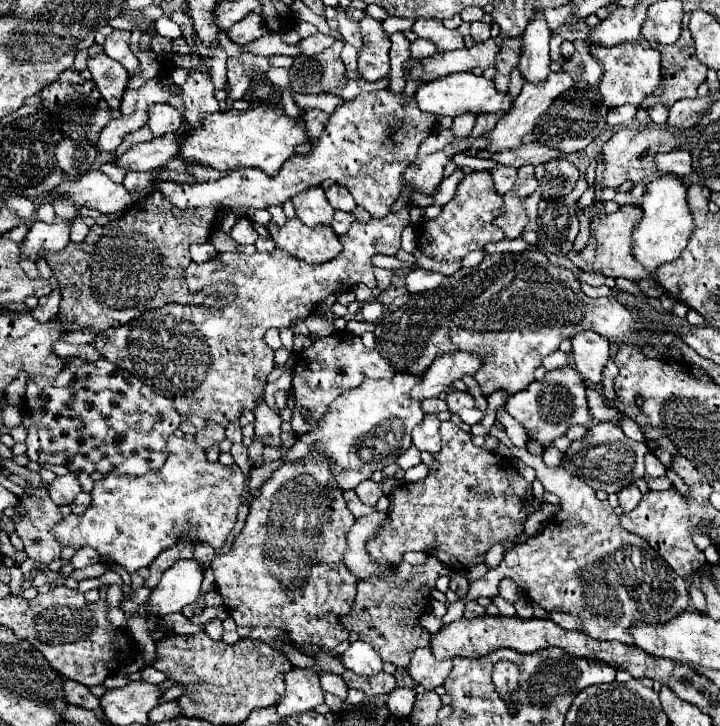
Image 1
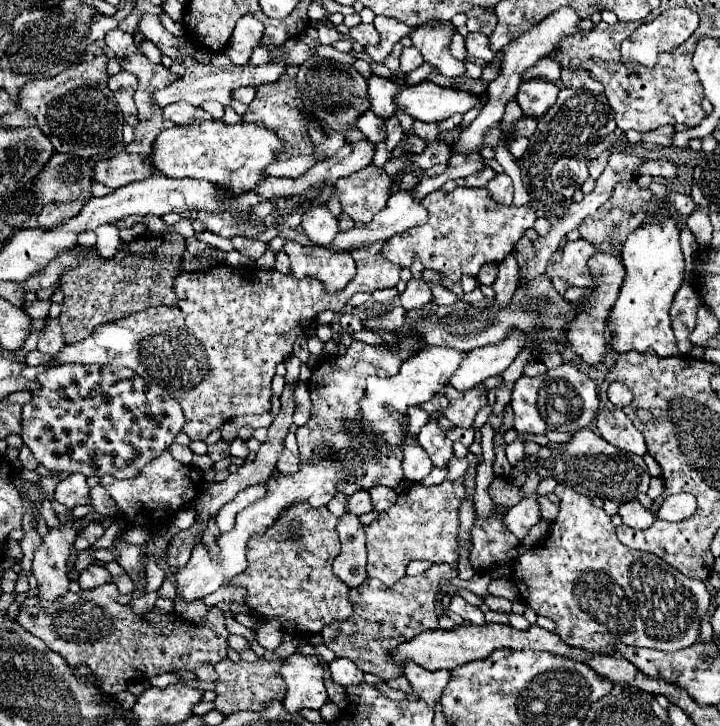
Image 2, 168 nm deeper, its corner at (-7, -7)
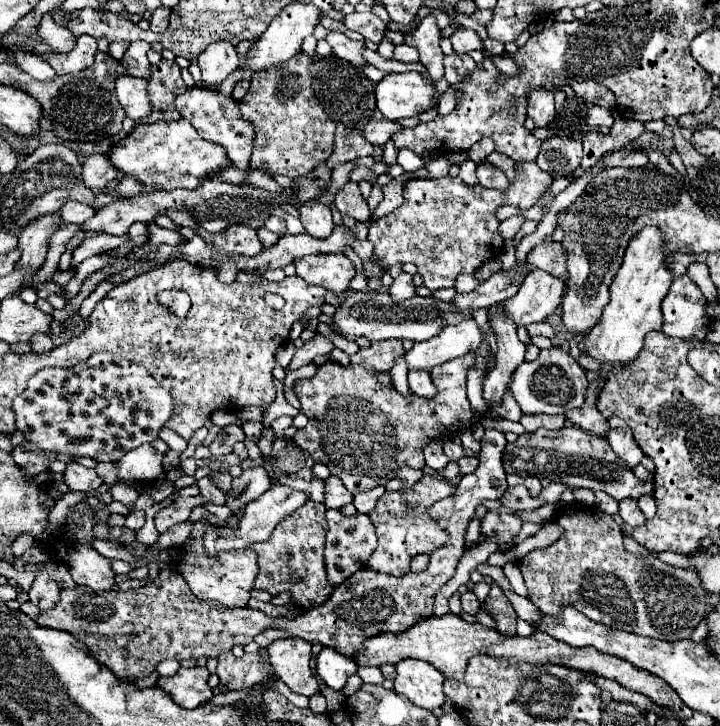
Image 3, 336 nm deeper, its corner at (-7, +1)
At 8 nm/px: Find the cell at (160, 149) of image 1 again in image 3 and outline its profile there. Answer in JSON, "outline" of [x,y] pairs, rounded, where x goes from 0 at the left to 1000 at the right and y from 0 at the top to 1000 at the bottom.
{"outline":[[[131,212],[119,218],[114,245],[122,259],[147,259],[156,248],[169,242],[167,234],[161,234],[158,226],[153,226],[150,220],[150,212]]]}

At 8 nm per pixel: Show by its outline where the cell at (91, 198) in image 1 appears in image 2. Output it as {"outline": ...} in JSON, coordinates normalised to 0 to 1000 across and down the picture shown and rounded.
{"outline":[[[97,278],[97,281],[67,281],[56,295],[53,295],[53,314],[72,317],[89,309],[89,303],[106,298],[117,278]]]}

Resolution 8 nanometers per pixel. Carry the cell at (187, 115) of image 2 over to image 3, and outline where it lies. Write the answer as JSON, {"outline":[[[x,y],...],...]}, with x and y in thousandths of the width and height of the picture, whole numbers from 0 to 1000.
{"outline":[[[267,121],[267,124],[258,124],[256,129],[244,132],[242,143],[244,143],[244,152],[250,154],[253,163],[264,165],[272,179],[283,179],[286,190],[294,187],[294,182],[297,182],[300,198],[306,198],[306,201],[311,201],[317,207],[317,218],[325,223],[328,231],[344,234],[344,231],[339,231],[339,226],[347,223],[347,215],[350,215],[353,174],[333,160],[333,149],[331,149],[328,138],[322,138],[322,135],[311,132],[311,129],[294,127],[294,124]]]}

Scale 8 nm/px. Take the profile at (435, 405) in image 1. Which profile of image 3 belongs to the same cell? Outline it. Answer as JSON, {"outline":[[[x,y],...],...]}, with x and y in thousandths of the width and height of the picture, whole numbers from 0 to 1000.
{"outline":[[[567,512],[567,529],[572,543],[583,548],[603,548],[606,545],[606,532],[600,529],[597,512]]]}

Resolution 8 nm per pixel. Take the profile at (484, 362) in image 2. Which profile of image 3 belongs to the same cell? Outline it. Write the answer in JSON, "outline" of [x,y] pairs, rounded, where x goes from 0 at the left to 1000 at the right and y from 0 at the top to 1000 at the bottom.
{"outline":[[[739,372],[722,402],[700,416],[700,433],[711,438],[717,449],[728,452],[742,444],[758,444],[778,421],[783,399],[783,388],[756,372]]]}

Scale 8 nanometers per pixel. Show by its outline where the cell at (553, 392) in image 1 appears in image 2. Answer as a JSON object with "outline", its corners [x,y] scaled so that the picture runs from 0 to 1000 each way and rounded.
{"outline":[[[783,499],[781,504],[764,507],[742,521],[722,518],[714,529],[708,559],[714,565],[714,592],[719,595],[756,598],[761,590],[772,590],[794,598],[822,584],[833,565],[833,548],[819,518],[806,512],[792,499]]]}

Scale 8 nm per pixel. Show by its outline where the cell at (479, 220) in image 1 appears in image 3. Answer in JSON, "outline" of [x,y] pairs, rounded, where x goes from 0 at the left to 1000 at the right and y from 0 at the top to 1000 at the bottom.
{"outline":[[[744,223],[717,229],[717,245],[711,251],[711,259],[706,259],[706,264],[681,262],[667,253],[650,256],[639,245],[625,245],[625,242],[606,245],[606,248],[603,245],[569,248],[561,256],[561,275],[564,278],[556,287],[550,287],[547,292],[542,292],[539,298],[531,298],[514,309],[511,331],[519,336],[519,355],[525,364],[533,364],[533,369],[542,369],[553,361],[572,361],[581,366],[581,375],[586,377],[589,391],[597,399],[625,397],[625,394],[631,394],[636,377],[644,377],[644,375],[658,377],[658,372],[667,369],[672,361],[692,355],[697,350],[700,328],[692,317],[694,303],[689,300],[689,289],[694,284],[717,284],[722,289],[733,289],[750,275],[753,264],[764,253],[767,253],[767,242],[761,242],[761,237],[753,237],[744,229]]]}

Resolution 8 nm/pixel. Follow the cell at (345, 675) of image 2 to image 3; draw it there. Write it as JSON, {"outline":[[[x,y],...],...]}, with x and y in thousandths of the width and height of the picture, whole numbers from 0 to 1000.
{"outline":[[[450,893],[442,901],[442,931],[464,950],[475,950],[481,945],[481,937],[494,926],[492,909],[483,909],[464,893]]]}

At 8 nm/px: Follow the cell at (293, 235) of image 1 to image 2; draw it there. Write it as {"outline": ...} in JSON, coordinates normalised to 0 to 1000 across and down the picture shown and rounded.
{"outline":[[[400,331],[394,344],[403,353],[406,380],[439,383],[450,391],[453,402],[475,399],[494,380],[486,347],[461,347],[450,339],[417,339],[408,331]]]}

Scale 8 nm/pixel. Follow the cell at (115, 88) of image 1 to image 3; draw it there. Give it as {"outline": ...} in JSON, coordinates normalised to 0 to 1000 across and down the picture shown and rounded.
{"outline":[[[164,105],[161,110],[161,132],[172,146],[175,160],[183,165],[194,165],[208,157],[208,138],[203,132],[203,110],[189,105]]]}

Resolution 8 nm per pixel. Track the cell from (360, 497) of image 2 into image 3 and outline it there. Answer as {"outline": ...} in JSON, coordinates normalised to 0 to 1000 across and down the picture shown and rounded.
{"outline":[[[458,656],[458,658],[453,658],[453,667],[456,667],[456,678],[453,678],[453,689],[450,689],[453,700],[475,700],[492,689],[492,683],[478,672],[472,658]]]}

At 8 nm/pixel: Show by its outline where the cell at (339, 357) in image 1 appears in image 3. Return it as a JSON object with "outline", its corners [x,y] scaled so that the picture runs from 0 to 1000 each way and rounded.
{"outline":[[[556,467],[517,471],[489,488],[483,504],[456,496],[442,504],[431,523],[408,529],[428,584],[414,592],[406,606],[419,620],[431,623],[436,636],[467,647],[461,653],[469,656],[489,680],[533,669],[558,642],[589,645],[586,620],[594,601],[625,601],[658,584],[656,562],[647,548],[647,512],[658,499],[658,488],[600,507],[600,526],[608,534],[608,545],[600,551],[578,545],[564,551],[547,534],[536,534],[519,523],[517,512],[540,511],[549,496],[561,488]]]}

